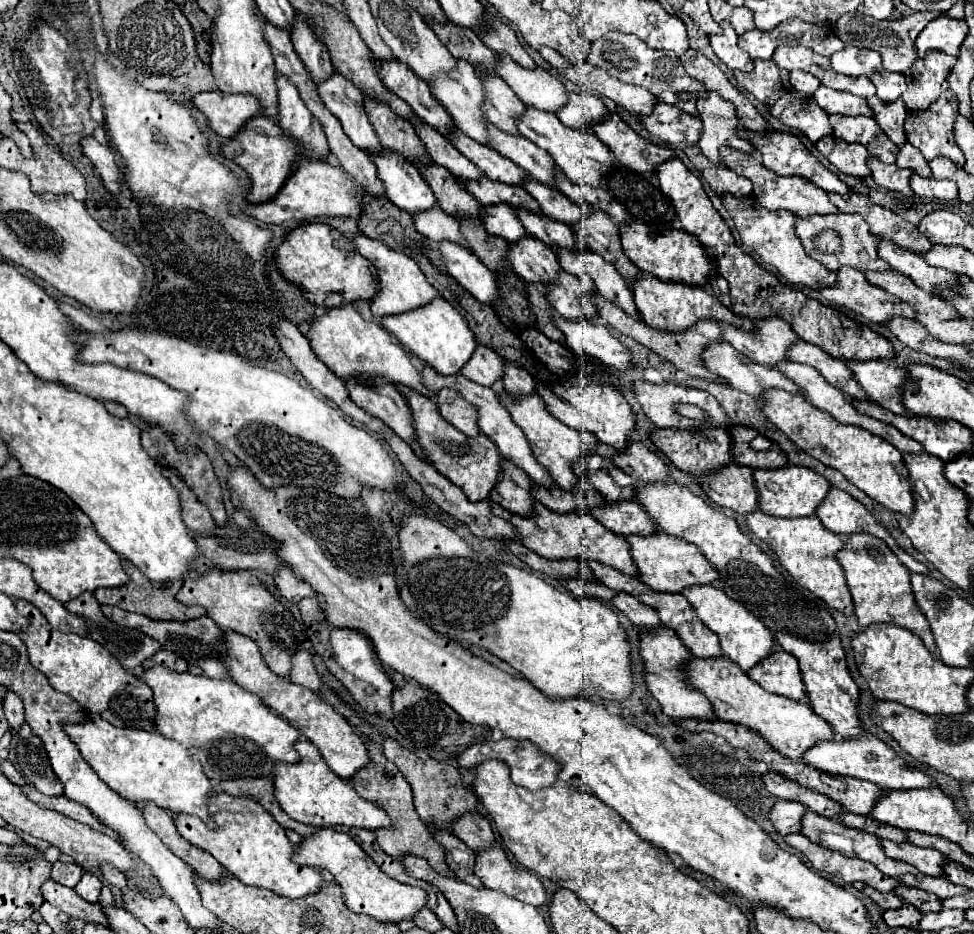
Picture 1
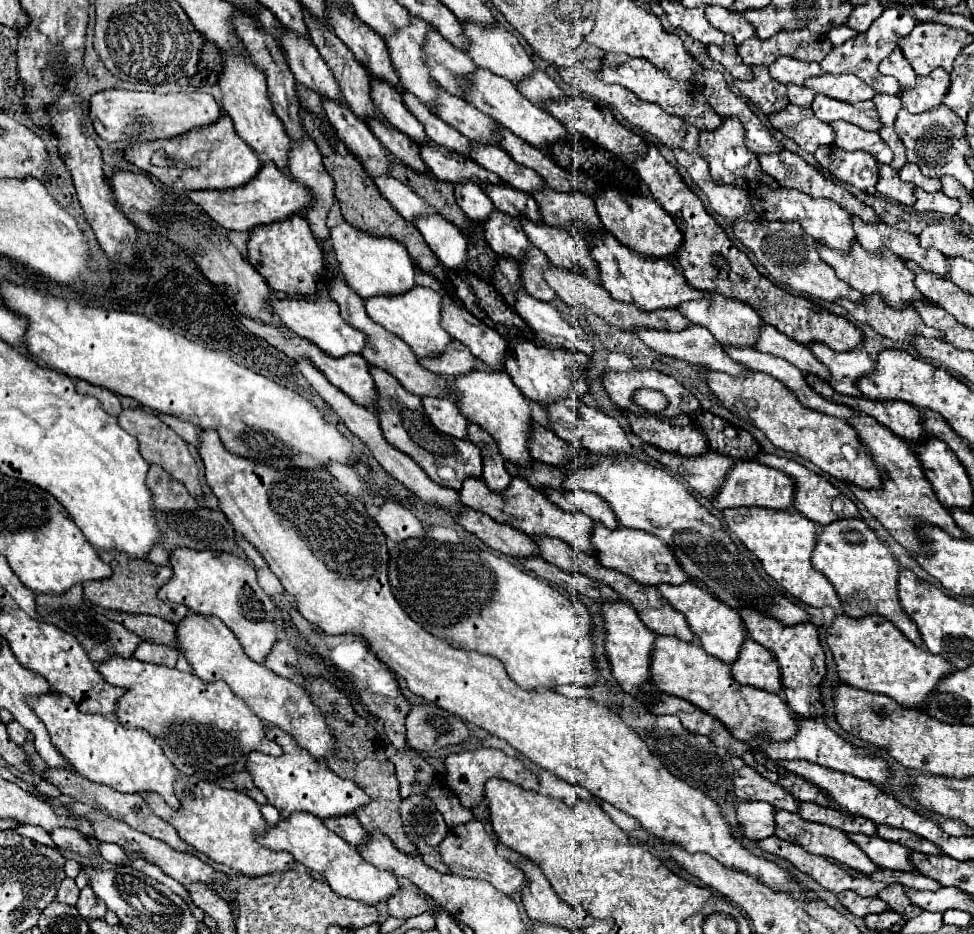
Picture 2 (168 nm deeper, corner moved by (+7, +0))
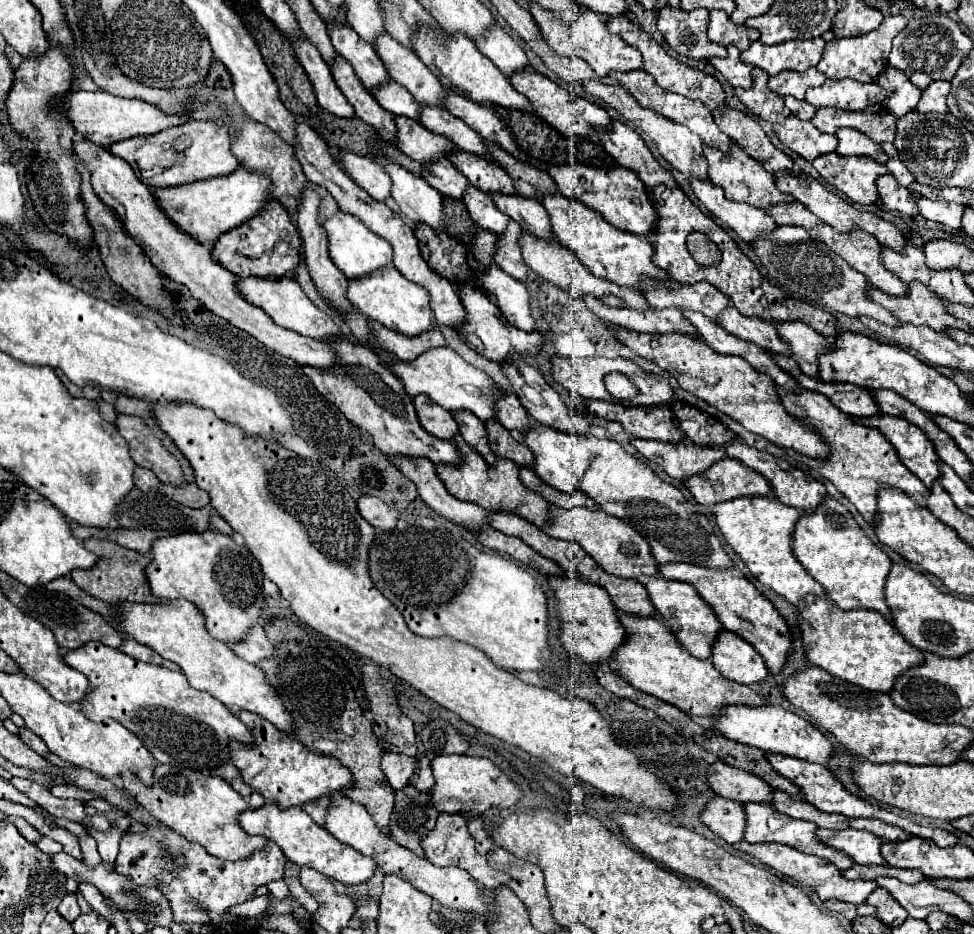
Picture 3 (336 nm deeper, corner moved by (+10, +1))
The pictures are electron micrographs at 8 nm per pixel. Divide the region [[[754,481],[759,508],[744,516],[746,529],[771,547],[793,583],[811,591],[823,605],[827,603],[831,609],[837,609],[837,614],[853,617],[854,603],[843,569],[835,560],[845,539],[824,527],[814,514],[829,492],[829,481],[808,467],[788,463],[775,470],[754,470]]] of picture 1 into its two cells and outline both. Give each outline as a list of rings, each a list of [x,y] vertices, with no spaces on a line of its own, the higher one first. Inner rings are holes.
[[[788,465],[778,469],[754,470],[759,508],[762,513],[782,518],[801,518],[811,516],[819,508],[830,489],[830,483],[819,472],[808,467]]]
[[[755,510],[744,516],[744,519],[746,529],[771,547],[793,583],[811,591],[823,605],[827,603],[831,609],[837,609],[837,614],[845,613],[853,617],[854,603],[844,580],[843,569],[835,560],[836,552],[844,547],[843,537],[824,527],[815,514],[801,518],[782,518]]]

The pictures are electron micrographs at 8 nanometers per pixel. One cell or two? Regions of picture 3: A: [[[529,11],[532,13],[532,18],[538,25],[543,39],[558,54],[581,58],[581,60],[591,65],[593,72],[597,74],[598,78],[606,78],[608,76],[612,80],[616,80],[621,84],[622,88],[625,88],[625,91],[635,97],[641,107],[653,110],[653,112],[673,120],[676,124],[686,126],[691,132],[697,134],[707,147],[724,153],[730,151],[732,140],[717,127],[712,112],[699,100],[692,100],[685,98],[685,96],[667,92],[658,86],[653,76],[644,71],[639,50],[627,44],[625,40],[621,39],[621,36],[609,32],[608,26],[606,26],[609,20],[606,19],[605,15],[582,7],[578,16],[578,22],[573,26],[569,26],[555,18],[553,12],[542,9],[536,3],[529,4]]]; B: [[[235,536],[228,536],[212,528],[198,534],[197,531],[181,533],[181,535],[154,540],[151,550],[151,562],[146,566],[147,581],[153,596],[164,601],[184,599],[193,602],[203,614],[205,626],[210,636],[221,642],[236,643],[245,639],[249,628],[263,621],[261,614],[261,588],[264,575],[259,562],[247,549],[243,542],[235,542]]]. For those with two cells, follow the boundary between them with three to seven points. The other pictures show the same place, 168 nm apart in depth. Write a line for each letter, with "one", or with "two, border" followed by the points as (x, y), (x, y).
A: two, border (643, 70), (611, 71), (607, 75)
B: one

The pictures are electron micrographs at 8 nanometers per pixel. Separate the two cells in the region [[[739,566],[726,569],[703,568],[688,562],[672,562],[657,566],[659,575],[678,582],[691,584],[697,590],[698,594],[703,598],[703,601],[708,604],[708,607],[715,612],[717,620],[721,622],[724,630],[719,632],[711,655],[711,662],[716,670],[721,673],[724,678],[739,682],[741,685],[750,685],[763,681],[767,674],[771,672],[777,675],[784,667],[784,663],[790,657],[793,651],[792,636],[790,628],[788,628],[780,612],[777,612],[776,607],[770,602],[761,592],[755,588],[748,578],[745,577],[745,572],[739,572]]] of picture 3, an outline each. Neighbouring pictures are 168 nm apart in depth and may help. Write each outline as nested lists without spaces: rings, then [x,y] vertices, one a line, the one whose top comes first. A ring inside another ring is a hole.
[[[672,562],[657,566],[660,576],[691,584],[691,586],[697,590],[701,598],[703,598],[703,601],[708,604],[708,607],[715,612],[717,620],[721,622],[721,626],[723,626],[725,630],[729,630],[729,632],[738,634],[738,636],[743,638],[749,645],[753,646],[753,648],[757,650],[757,653],[762,656],[769,672],[773,675],[777,675],[783,669],[784,663],[788,660],[794,648],[790,628],[788,628],[783,617],[780,616],[780,612],[777,612],[773,603],[763,596],[763,594],[755,588],[756,586],[745,577],[745,572],[743,572],[743,570],[739,572],[738,568],[739,566],[737,565],[735,565],[734,568],[726,569],[703,568],[702,566],[689,564],[688,562]]]
[[[725,629],[715,638],[710,659],[724,678],[741,685],[759,683],[769,673],[757,650],[738,634]]]

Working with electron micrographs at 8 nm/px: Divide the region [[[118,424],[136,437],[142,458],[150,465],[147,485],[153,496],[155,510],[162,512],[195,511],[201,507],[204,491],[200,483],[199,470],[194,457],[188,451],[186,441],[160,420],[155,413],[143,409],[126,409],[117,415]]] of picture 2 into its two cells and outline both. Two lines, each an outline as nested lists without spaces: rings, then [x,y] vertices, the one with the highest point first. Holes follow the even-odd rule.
[[[126,409],[117,415],[117,421],[120,427],[123,427],[133,437],[136,437],[140,453],[142,458],[146,460],[146,463],[149,465],[156,464],[164,468],[174,479],[184,485],[190,496],[195,497],[198,501],[205,496],[200,479],[198,479],[199,470],[196,466],[196,461],[190,455],[186,441],[179,437],[179,434],[175,433],[174,429],[168,427],[164,420],[160,420],[157,414],[147,413],[143,409]]]
[[[150,465],[147,474],[147,485],[153,496],[155,510],[162,512],[195,511],[201,507],[200,501],[187,492],[164,468]]]

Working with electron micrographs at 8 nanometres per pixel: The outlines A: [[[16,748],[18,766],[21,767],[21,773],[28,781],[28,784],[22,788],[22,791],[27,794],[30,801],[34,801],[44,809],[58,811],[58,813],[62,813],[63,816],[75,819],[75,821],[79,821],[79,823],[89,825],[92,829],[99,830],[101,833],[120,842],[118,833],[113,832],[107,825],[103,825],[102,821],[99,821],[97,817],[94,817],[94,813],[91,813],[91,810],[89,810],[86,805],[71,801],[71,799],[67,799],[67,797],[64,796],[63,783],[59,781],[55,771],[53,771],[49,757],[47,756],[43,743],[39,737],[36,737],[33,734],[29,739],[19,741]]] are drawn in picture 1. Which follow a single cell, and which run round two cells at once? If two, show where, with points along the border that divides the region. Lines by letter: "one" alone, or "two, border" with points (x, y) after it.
A: two, border (28, 783), (31, 783), (40, 792), (45, 794), (63, 795)

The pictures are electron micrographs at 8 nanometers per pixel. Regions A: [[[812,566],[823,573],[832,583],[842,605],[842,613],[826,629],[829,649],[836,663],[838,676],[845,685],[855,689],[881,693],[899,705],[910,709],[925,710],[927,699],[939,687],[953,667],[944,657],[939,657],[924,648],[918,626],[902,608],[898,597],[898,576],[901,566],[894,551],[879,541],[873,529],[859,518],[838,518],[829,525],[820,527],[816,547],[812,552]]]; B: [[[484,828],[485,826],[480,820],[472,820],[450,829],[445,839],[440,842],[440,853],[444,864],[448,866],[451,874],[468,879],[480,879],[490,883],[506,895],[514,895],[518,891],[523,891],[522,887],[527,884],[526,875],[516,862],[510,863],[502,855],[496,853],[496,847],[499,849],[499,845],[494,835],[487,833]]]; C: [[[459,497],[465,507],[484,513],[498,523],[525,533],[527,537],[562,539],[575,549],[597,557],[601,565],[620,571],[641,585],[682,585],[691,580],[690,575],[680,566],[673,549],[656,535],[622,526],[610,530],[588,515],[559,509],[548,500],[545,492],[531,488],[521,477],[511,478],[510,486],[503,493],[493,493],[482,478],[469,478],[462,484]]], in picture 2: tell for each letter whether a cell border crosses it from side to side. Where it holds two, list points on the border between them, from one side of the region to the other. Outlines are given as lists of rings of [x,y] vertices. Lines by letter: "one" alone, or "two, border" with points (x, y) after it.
A: two, border (841, 613), (853, 618), (867, 614), (884, 616), (915, 644), (923, 647)
B: one
C: two, border (595, 522), (590, 538), (590, 542), (595, 549), (595, 555)

